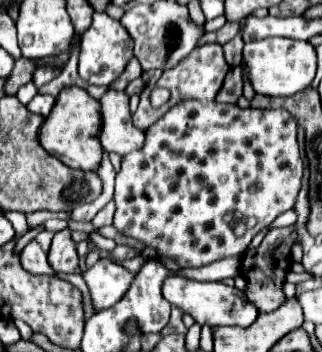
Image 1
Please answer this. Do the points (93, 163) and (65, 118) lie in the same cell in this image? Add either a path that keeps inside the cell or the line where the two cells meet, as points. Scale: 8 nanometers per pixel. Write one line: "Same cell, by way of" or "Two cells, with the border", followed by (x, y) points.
Same cell, by way of (83, 159)

